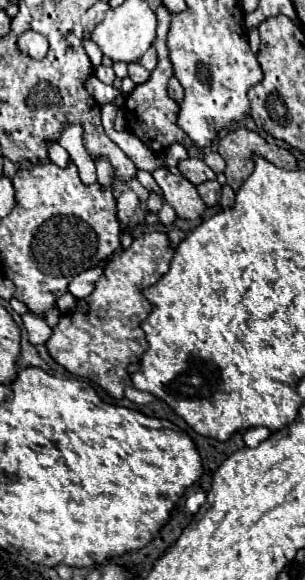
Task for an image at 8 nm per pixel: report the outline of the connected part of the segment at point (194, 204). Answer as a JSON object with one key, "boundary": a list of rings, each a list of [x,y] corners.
{"boundary":[[[166,166],[155,170],[152,176],[160,186],[164,200],[176,210],[180,218],[194,220],[202,216],[202,212],[206,210],[206,204],[202,202],[196,186],[190,180],[186,180],[182,175],[172,174]]]}

